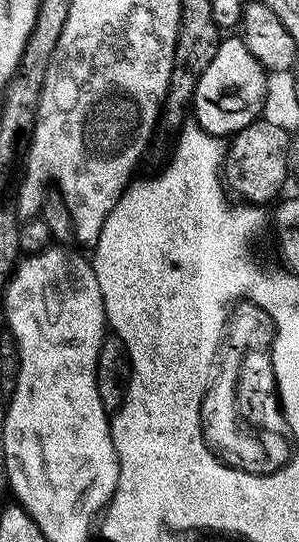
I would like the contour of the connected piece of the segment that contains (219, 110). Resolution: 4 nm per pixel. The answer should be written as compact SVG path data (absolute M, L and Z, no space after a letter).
M223 37L216 48L216 56L196 84L192 103L193 121L204 132L219 136L233 136L248 124L259 121L265 104L266 77L267 71L257 62L241 37Z

